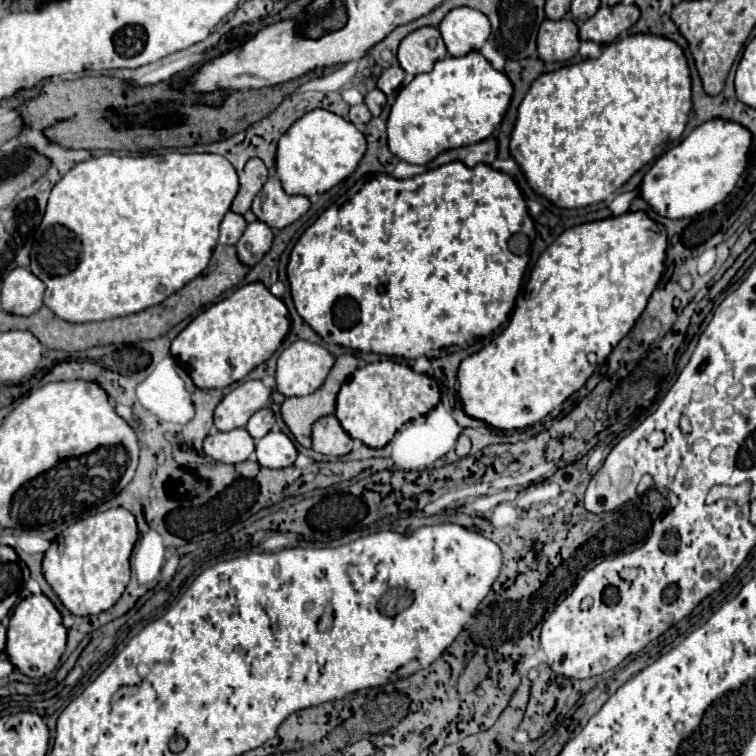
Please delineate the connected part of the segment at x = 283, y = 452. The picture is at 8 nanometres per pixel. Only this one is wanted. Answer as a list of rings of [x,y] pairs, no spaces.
[[[281,430],[269,432],[257,442],[257,460],[265,468],[287,468],[295,462],[297,448]]]

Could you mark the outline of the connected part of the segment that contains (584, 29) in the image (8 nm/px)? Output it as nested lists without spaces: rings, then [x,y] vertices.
[[[635,4],[601,6],[595,16],[585,20],[579,30],[581,40],[593,40],[597,44],[609,44],[619,34],[629,30],[639,20],[639,8]]]

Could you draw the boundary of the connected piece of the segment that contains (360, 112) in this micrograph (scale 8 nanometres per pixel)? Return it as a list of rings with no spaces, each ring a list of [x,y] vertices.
[[[365,104],[351,106],[351,110],[349,110],[349,120],[351,120],[355,126],[363,128],[363,126],[371,120],[371,112],[369,112],[369,108],[367,108]]]

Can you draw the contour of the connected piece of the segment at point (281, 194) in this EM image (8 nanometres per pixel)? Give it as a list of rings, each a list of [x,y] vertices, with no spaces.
[[[269,178],[253,200],[253,214],[269,228],[285,228],[309,210],[305,196],[289,196],[277,178]]]

